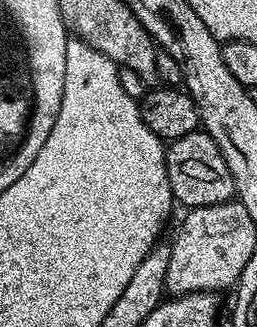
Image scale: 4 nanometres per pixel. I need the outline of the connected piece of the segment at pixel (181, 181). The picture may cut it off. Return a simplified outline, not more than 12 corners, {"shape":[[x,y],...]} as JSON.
{"shape":[[196,129],[165,151],[175,203],[235,197],[212,136]]}

